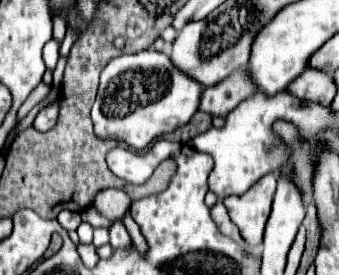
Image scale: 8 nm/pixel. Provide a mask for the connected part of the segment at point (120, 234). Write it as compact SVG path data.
M117 221L109 229L109 233L111 233L111 247L113 249L131 249L133 247L133 239L131 239L131 235L127 233L127 229L121 221Z

